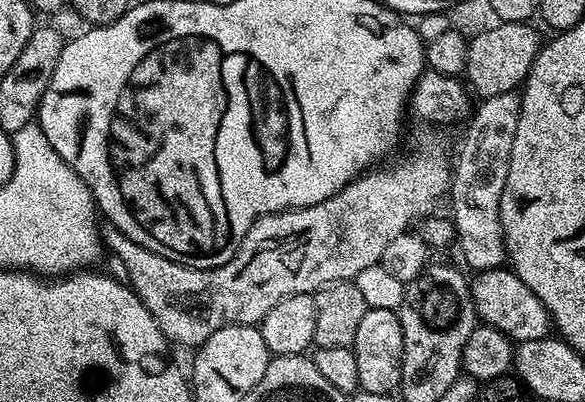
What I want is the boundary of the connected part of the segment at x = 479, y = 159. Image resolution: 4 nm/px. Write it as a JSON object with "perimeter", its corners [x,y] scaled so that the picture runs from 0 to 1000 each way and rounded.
{"perimeter":[[[882,226],[821,251],[798,303],[785,403],[776,405],[771,428],[768,493],[774,498],[771,550],[778,565],[778,592],[783,612],[788,612],[793,647],[815,677],[858,664],[867,642],[858,582],[856,502],[889,281],[891,241]]]}

